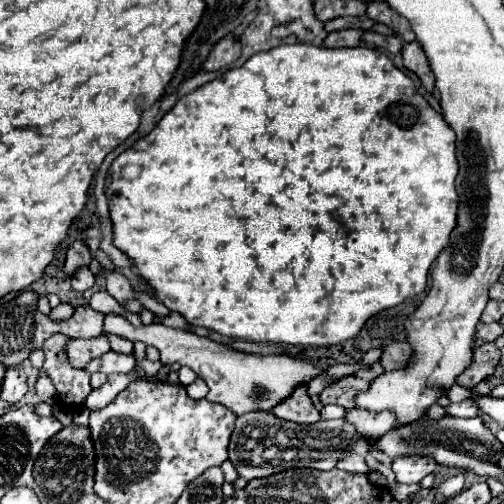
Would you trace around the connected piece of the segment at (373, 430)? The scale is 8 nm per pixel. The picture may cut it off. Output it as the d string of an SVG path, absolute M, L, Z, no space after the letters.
M348 410L346 420L350 420L358 434L364 434L368 438L378 438L380 434L388 432L396 424L396 414L392 410L382 412L370 412L370 410Z

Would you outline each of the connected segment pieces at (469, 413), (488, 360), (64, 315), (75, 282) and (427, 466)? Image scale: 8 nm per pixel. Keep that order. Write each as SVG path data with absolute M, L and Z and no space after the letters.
M470 400L460 402L460 404L448 404L448 406L446 406L446 414L458 416L458 418L472 418L472 416L478 414L478 406L472 404Z
M482 344L480 348L474 350L472 364L460 374L462 384L476 386L482 380L488 380L494 374L496 364L500 364L500 350L496 348L496 344Z
M58 304L56 308L52 308L50 318L52 320L68 320L74 314L74 308L70 304Z
M80 268L80 270L74 272L74 276L72 276L72 288L74 290L86 292L92 286L94 286L94 276L92 276L92 272L88 268Z
M402 456L396 458L392 464L396 482L400 484L418 484L424 476L432 474L436 470L436 462L428 456Z

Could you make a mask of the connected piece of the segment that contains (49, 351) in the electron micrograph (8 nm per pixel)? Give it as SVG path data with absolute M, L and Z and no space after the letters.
M56 334L48 338L42 346L44 364L42 372L52 380L58 390L58 398L66 406L80 406L90 394L90 374L84 370L76 370L70 366L64 346L70 338L64 334Z

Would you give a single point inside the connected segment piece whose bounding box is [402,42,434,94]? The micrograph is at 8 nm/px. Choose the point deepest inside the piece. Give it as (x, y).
(414, 58)

